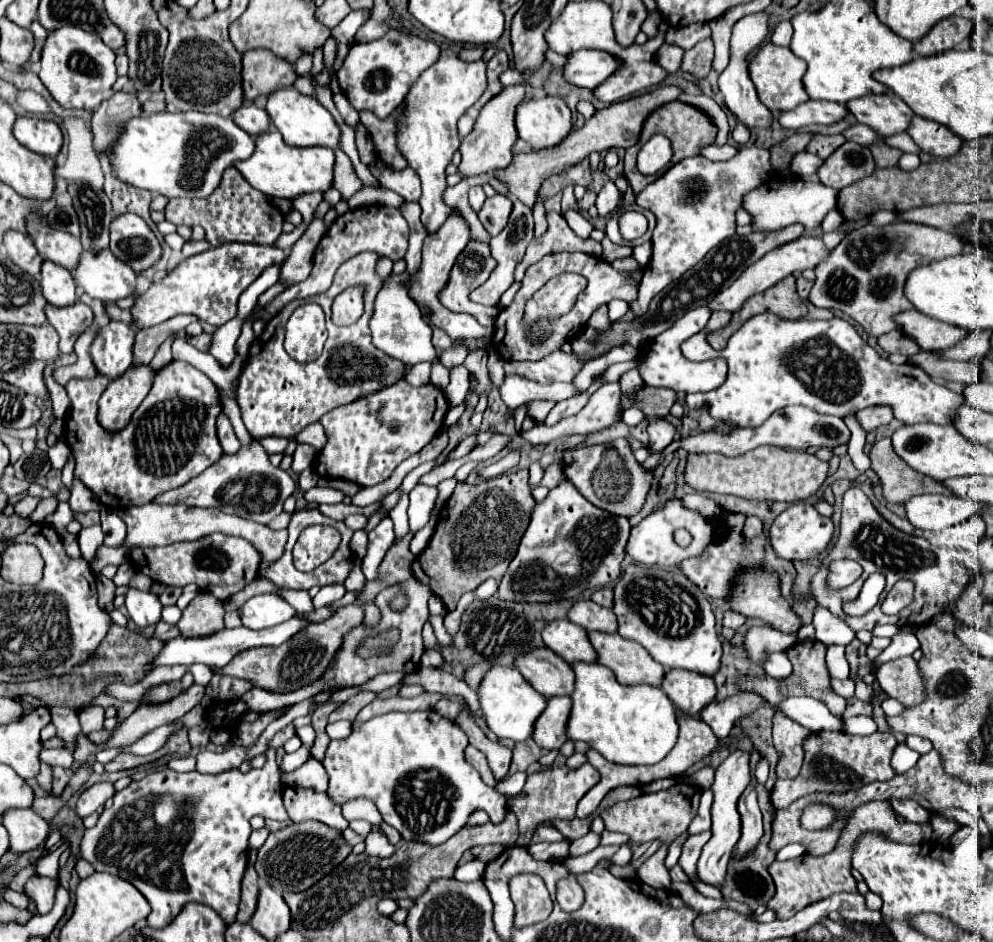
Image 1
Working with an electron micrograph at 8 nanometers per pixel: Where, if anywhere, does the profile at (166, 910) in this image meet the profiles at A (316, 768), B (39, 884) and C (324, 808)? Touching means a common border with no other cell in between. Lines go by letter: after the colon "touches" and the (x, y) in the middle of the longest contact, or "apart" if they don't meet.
A: touches (279, 777)
B: apart
C: touches (283, 805)

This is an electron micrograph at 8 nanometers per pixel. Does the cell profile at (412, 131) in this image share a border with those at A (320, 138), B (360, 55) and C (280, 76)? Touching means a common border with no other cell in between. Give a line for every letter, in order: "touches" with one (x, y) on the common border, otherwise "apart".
A: apart
B: touches (418, 75)
C: apart

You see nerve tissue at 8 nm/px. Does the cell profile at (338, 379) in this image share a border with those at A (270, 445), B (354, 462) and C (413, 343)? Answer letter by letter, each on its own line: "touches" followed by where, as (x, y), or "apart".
A: touches (274, 435)
B: touches (338, 406)
C: touches (370, 332)

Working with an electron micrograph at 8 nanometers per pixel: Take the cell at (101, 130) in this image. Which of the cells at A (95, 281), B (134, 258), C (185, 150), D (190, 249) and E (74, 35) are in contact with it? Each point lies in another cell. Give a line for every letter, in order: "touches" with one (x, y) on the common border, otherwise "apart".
A: apart
B: apart
C: touches (120, 131)
D: apart
E: touches (102, 101)

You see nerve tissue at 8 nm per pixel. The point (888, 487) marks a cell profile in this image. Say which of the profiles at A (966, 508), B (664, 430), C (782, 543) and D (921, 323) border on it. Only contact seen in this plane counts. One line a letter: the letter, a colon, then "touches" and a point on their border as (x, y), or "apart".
A: touches (925, 493)
B: apart
C: apart
D: apart

